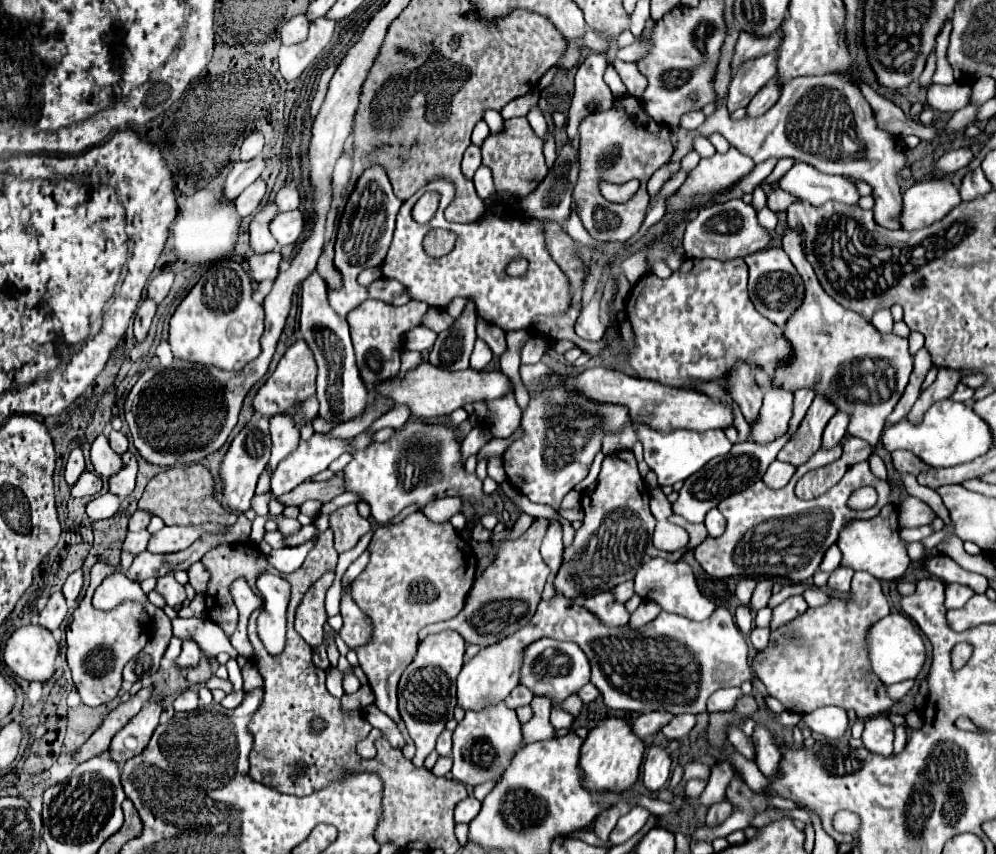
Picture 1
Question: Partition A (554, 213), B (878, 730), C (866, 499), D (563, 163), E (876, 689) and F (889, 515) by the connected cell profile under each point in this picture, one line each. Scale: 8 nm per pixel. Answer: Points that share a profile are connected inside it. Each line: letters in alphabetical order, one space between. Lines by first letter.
A D
B
C
E
F

